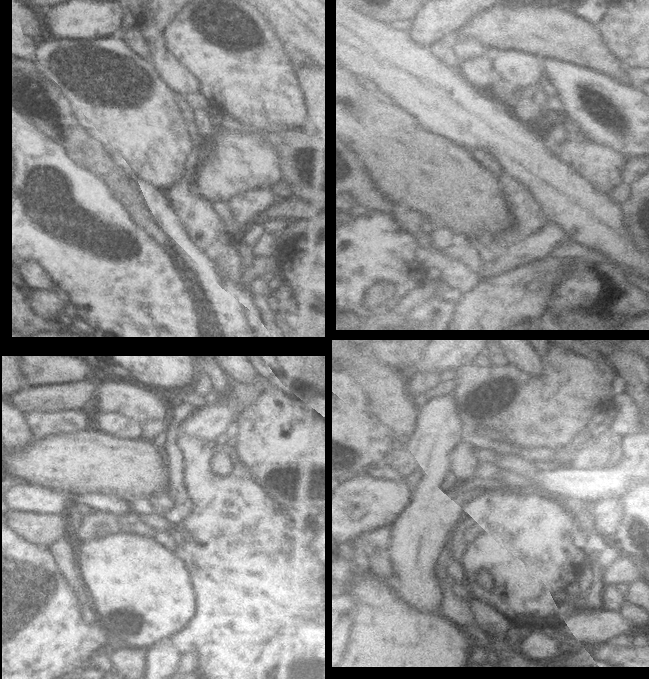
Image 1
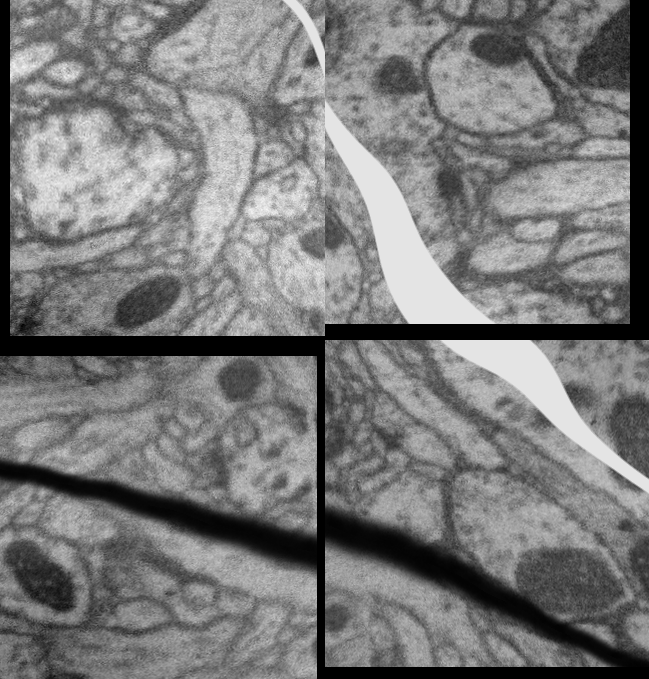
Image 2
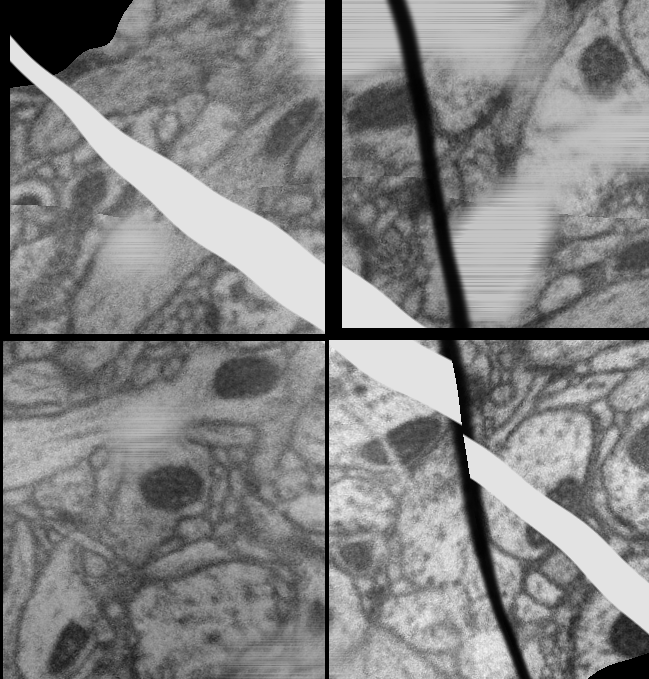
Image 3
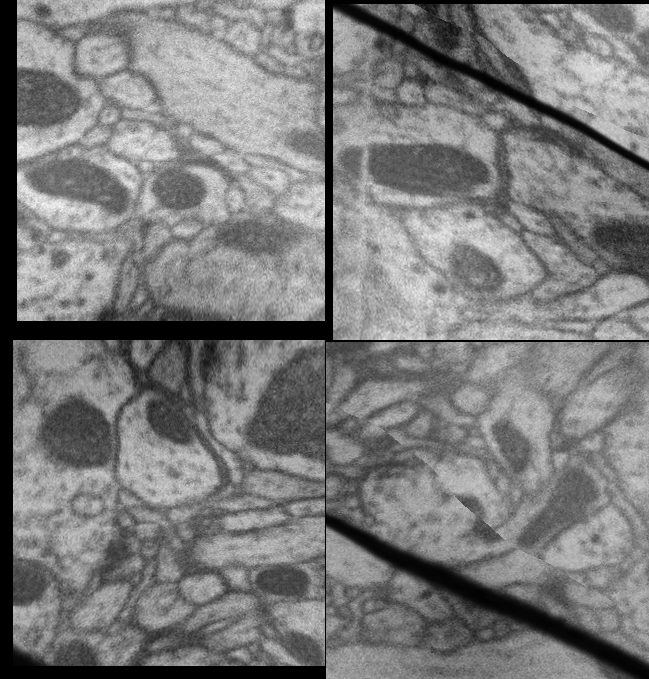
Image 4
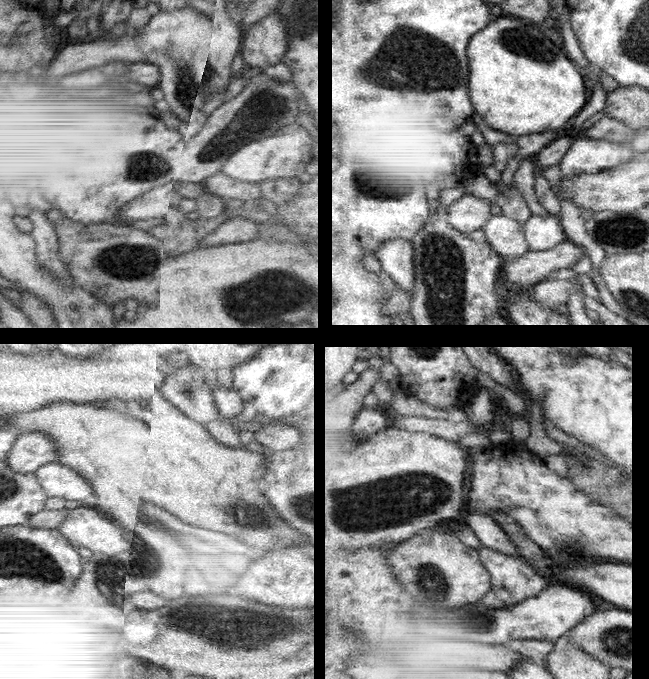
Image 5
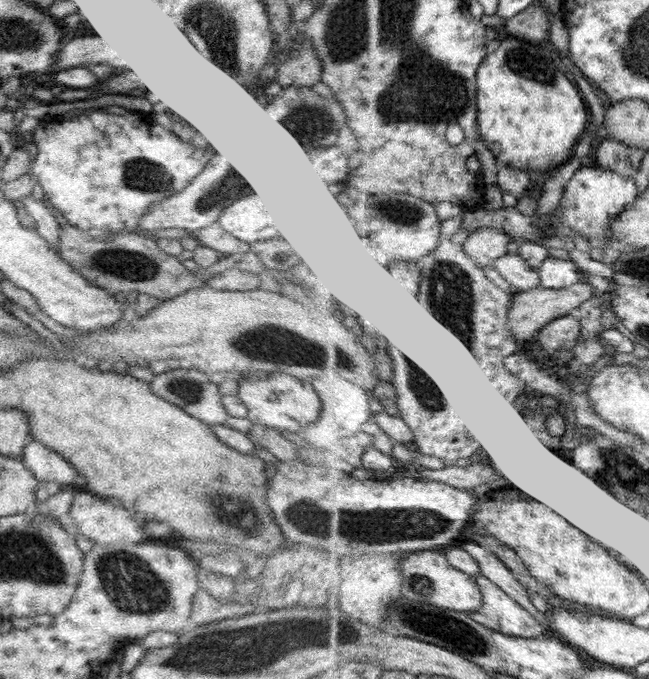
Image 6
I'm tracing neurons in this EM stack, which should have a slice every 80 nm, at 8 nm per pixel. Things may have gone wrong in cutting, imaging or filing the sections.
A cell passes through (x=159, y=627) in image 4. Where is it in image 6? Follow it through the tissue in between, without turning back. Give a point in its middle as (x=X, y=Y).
(x=523, y=277)

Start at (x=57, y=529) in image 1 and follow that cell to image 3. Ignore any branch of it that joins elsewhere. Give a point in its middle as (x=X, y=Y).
(x=645, y=381)

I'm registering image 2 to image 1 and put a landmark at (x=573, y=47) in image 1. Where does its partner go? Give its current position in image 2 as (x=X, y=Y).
(x=74, y=645)

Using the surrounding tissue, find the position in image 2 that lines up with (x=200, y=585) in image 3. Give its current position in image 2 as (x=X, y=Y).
(x=114, y=214)

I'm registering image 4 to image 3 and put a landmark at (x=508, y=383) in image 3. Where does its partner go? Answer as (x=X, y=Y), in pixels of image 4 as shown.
(x=153, y=541)

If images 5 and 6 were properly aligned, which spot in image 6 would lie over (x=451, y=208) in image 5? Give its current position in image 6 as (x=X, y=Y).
(x=460, y=243)

